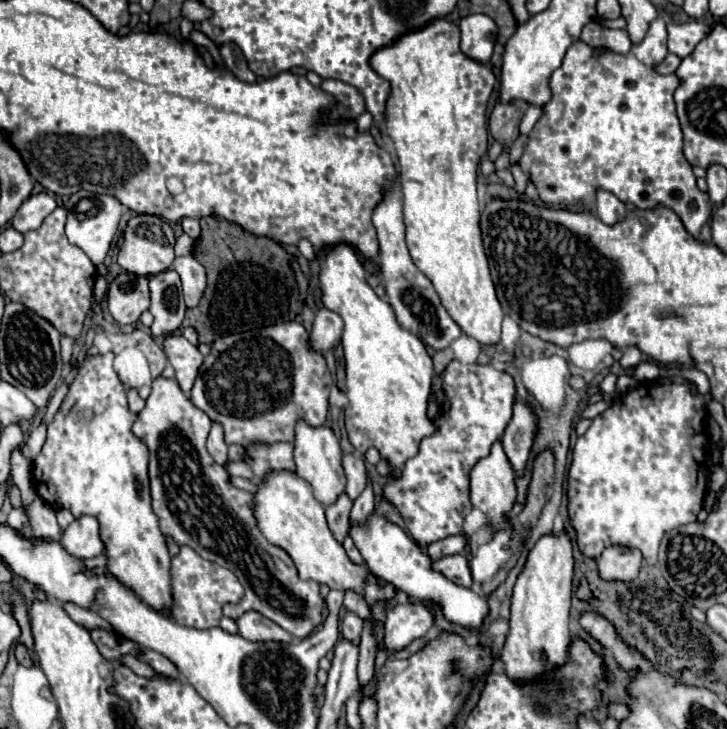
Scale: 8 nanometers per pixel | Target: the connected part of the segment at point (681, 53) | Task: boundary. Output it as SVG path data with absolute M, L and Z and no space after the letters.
M688 21L688 23L670 23L668 25L668 51L684 59L694 51L694 47L708 35L710 27L702 21Z

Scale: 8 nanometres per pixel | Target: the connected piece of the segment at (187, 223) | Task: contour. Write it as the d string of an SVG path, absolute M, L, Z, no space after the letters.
M182 219L182 229L186 235L190 235L194 241L200 237L200 221L198 219Z

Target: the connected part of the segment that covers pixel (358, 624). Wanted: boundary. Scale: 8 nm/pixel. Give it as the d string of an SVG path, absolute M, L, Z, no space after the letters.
M346 611L340 627L342 627L342 637L344 637L344 639L352 639L352 643L360 645L360 643L358 643L358 641L360 641L360 631L362 631L362 627L364 627L364 623L362 623L360 617L356 617L354 613Z

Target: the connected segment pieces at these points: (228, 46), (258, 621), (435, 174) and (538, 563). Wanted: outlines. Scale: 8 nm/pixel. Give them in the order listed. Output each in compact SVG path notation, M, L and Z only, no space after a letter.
M222 43L220 45L220 55L222 55L222 61L224 61L226 69L230 73L234 73L240 81L246 81L246 83L256 81L256 75L248 69L248 63L246 63L244 55L240 55L240 49L234 43Z
M258 611L244 613L242 617L236 619L236 623L238 623L238 633L244 639L252 639L252 641L280 641L280 643L292 641L292 635L288 631L284 631L282 627L278 627L276 623L272 623L264 615L260 615Z
M432 19L432 23L426 23L422 29L418 31L410 31L400 35L400 39L394 39L388 47L380 47L380 51L374 51L374 55L370 57L370 65L372 69L384 77L390 83L390 97L386 101L386 121L384 121L384 133L392 139L394 147L396 147L396 157L398 157L398 173L400 173L400 185L402 185L402 197L404 197L404 223L406 223L406 243L408 243L408 251L412 255L414 265L432 281L444 309L448 311L448 315L460 325L462 333L466 333L468 337L476 339L480 345L496 345L500 341L500 323L504 319L504 311L496 299L496 291L494 291L494 283L488 271L488 259L482 247L482 237L480 237L480 203L476 197L476 171L478 171L478 163L480 157L486 153L488 147L488 131L486 131L486 107L488 107L488 99L496 87L496 77L492 73L492 69L486 63L474 61L470 57L466 57L460 51L460 29L458 25L450 23L448 19Z
M566 531L558 535L548 533L536 541L530 549L526 565L518 575L512 595L512 617L510 617L510 633L506 637L506 645L502 649L502 663L508 677L514 681L530 681L536 675L554 669L556 665L566 661L566 651L570 645L570 629L568 629L568 611L570 611L570 595L572 595L572 575L574 575L574 545Z

